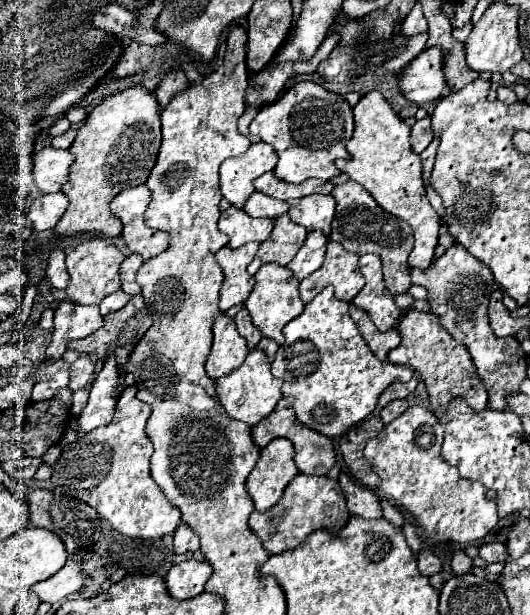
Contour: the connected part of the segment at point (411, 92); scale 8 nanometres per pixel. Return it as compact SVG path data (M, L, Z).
M433 46L423 50L409 62L409 66L401 74L403 96L417 106L441 100L443 92L447 90L443 68L445 54L441 52L441 48Z

